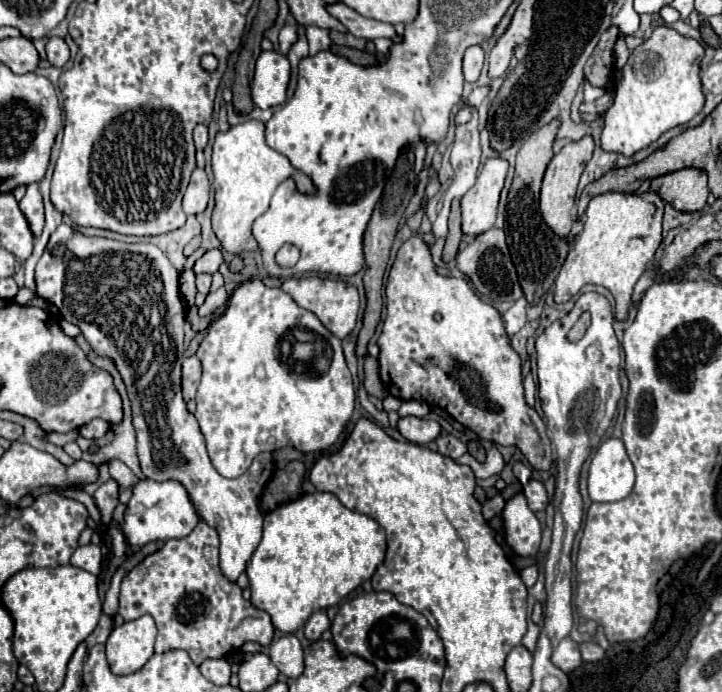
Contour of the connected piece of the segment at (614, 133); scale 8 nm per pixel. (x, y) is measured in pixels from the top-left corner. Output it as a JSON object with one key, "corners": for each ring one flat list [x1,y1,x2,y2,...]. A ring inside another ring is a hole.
{"corners":[[656,26,652,36,632,50,620,70,614,104,604,114,602,150,634,156,648,148,666,130,690,122,704,108,704,90,700,84,700,62,704,46,694,38,684,38,670,26]]}

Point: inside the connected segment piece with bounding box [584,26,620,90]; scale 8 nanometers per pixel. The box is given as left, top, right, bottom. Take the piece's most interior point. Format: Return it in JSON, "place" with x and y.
{"place":[598,71]}

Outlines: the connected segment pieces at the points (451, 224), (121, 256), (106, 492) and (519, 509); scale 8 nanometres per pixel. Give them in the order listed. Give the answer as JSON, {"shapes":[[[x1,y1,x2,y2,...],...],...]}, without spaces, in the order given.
{"shapes":[[[454,200,452,202,452,210,450,210,450,218,448,218,446,246,444,246,444,254,442,254,444,262,450,262,450,260,456,258,460,240,462,240,462,232,460,232,460,202]],[[60,224,56,232,50,236,44,254,36,264,34,278,36,278,36,294,52,302,60,310,64,320,76,324,82,330,84,338,88,340,96,356,104,356,114,362,116,370,120,372,126,384,128,398,132,404,136,450,144,476,158,482,178,480,184,484,202,520,208,522,212,528,216,528,220,536,220,570,228,580,236,582,262,538,262,514,258,510,258,496,274,472,274,462,272,454,262,452,252,462,248,470,250,474,240,476,240,480,228,480,220,476,212,466,198,422,194,414,188,412,186,402,182,400,180,366,184,360,182,340,184,340,186,308,178,290,180,274,170,264,166,254,160,252,160,248,156,248,154,244,124,244,106,238,88,238,72,230,70,226]],[[110,478,108,482,104,482,104,484,96,490,94,500,96,500,96,506,98,506,100,512,102,512,102,526,98,526,98,532,106,532,106,526,110,524,112,512,114,512,116,504,118,504,118,484,116,484,116,480]],[[520,492,512,496,504,510,504,534,506,544,518,554,518,556,536,556,540,550,542,540,542,528,534,512,526,504,526,496]]]}

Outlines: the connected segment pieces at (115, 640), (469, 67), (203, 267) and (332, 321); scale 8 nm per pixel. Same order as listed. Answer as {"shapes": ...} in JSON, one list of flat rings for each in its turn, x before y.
{"shapes":[[[142,616,116,626,106,642,106,658,110,670,118,676,138,672,154,654,156,626,152,616]],[[480,46,468,48,464,54,464,78,466,78,466,82,474,84,478,80,482,64,484,64,484,50]],[[210,250,210,252,206,252,206,254,194,264,194,272,196,272,196,274,200,274,200,272,214,274,220,264,222,264,222,254,220,254,220,250]],[[290,278,282,284,282,290,288,292,294,302,310,312,314,312,320,322,340,340,346,338,354,326,356,326,356,316,358,316,358,290,342,280,320,280,320,278]]]}

